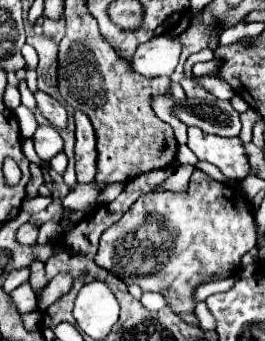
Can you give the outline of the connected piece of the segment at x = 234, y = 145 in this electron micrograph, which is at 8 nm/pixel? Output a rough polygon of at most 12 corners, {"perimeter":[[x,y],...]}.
{"perimeter":[[189,128],[187,146],[229,180],[249,174],[241,138]]}

